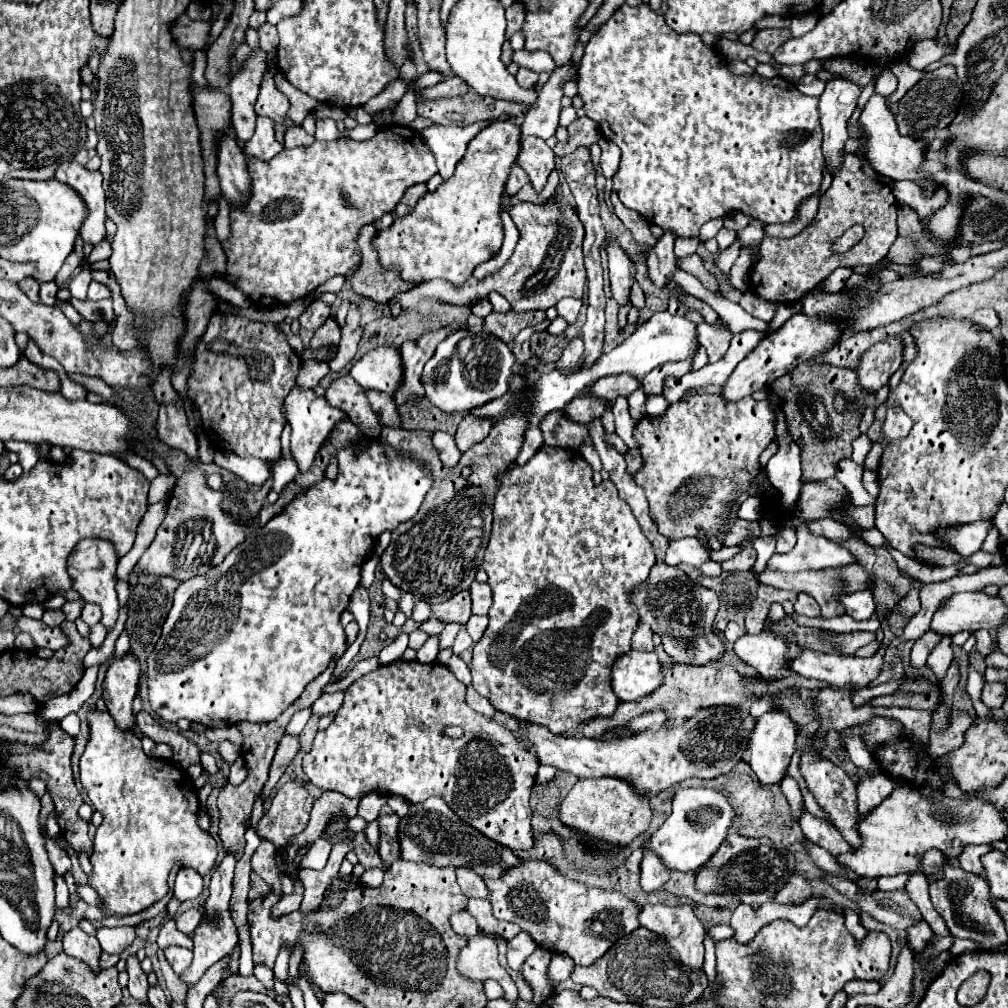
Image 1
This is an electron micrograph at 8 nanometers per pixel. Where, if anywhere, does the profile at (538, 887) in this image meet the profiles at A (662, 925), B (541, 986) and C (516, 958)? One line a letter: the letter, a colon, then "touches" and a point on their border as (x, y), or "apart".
A: touches (638, 917)
B: touches (544, 949)
C: touches (530, 935)

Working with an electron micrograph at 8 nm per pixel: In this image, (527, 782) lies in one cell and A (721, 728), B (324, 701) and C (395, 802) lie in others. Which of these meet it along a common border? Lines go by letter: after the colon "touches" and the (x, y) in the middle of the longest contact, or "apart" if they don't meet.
A: touches (531, 747)
B: touches (342, 701)
C: touches (401, 797)

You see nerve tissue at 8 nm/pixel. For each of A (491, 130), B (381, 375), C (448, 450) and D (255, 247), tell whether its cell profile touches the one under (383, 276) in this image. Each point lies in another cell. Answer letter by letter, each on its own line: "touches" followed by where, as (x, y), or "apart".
A: touches (386, 265)
B: apart
C: apart
D: touches (360, 249)

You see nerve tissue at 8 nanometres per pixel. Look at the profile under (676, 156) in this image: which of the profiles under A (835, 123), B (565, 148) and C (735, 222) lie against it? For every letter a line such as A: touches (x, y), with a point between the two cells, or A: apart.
A: touches (821, 131)
B: touches (595, 123)
C: touches (738, 212)

